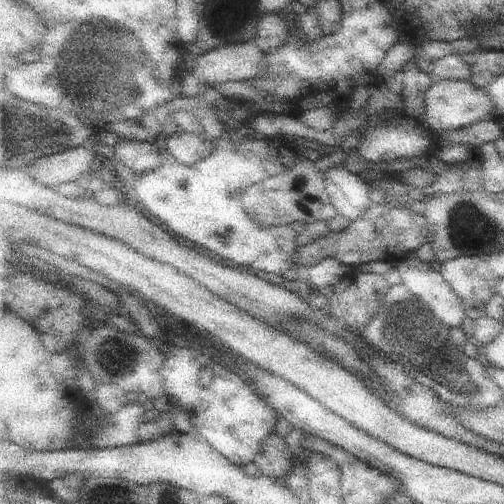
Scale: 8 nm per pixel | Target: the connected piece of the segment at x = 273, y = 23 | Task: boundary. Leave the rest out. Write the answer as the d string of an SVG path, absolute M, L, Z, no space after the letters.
M272 12L260 18L259 24L256 24L255 44L267 56L274 54L274 50L280 50L288 42L289 30L284 24L284 20Z

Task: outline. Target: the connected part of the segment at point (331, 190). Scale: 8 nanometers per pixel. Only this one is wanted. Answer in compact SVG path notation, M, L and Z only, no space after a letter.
M344 164L329 168L322 176L324 176L324 184L329 197L329 203L334 206L338 213L346 216L350 221L361 218L371 204L371 187L359 175L348 171Z

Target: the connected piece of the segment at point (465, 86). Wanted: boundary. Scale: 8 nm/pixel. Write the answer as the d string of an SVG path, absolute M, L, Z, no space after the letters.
M437 79L426 92L426 123L432 132L454 132L490 118L494 112L494 102L486 88L474 86L471 80Z

